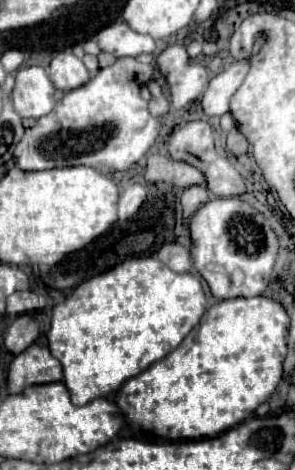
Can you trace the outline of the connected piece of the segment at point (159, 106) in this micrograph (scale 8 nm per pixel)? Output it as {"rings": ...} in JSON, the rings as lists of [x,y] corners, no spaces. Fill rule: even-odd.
{"rings":[[[153,79],[151,81],[151,113],[155,117],[163,117],[167,113],[167,109],[169,109],[169,101],[165,99],[159,81]]]}

